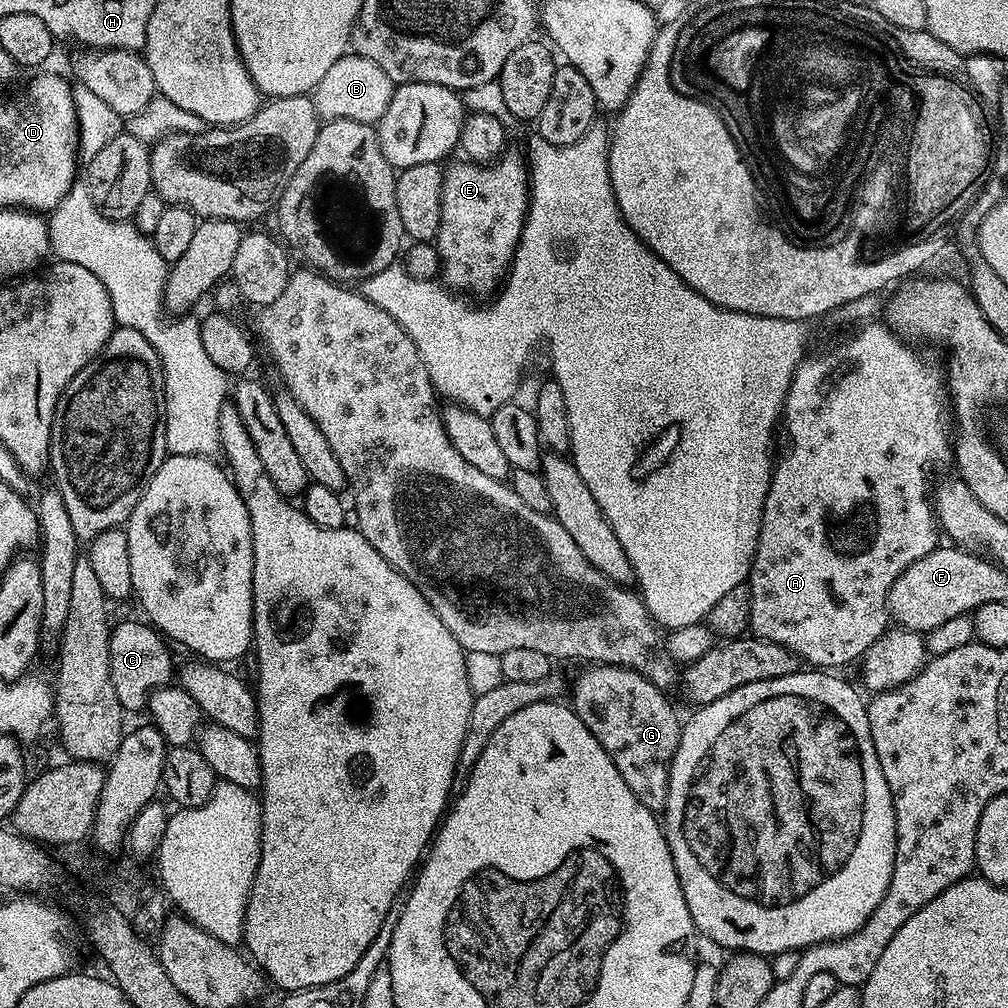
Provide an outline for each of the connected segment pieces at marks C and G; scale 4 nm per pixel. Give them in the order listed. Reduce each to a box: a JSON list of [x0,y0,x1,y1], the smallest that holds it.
[[108,619,174,714],[570,663,681,813]]

